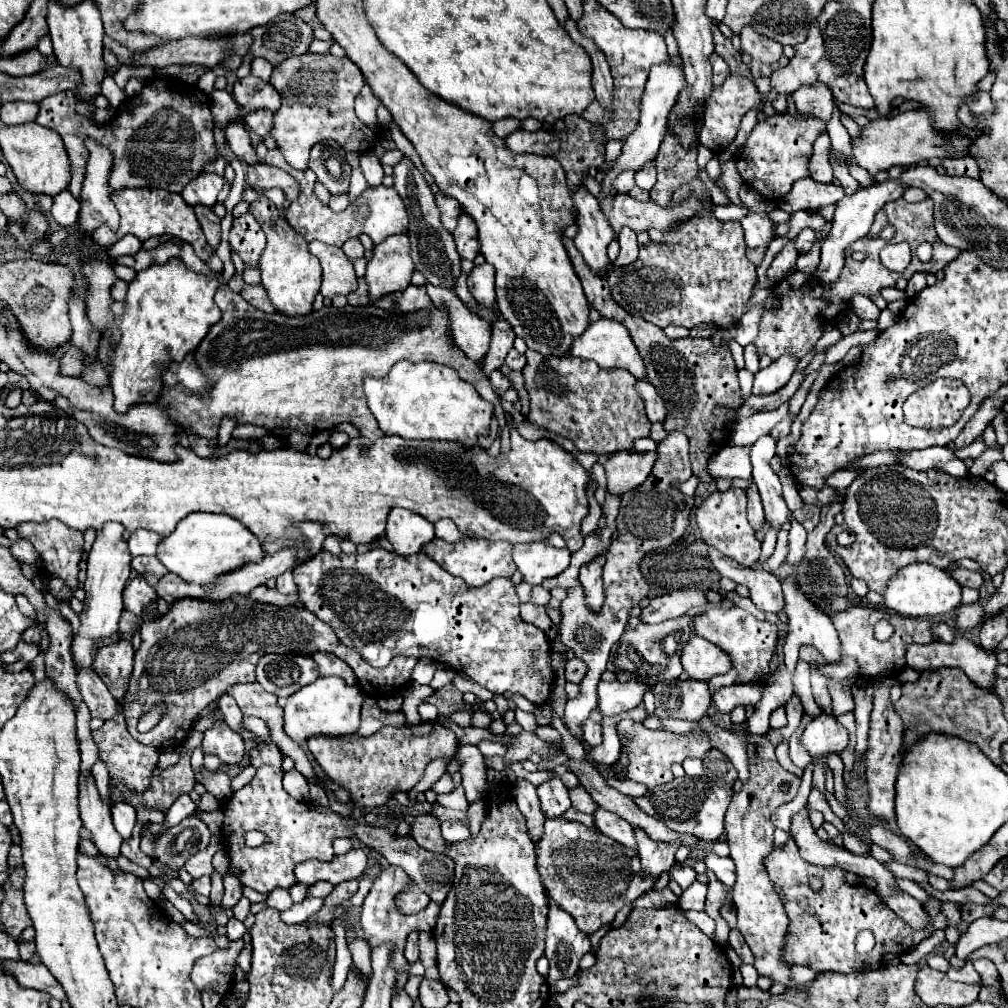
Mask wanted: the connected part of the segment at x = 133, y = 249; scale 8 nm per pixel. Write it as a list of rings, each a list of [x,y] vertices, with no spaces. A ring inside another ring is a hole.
[[[124,235],[114,245],[110,245],[108,253],[112,257],[118,257],[118,255],[134,255],[140,249],[142,249],[142,241],[138,241],[134,235]]]

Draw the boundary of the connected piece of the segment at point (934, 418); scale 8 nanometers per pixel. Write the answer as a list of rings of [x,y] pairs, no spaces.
[[[936,379],[906,399],[904,419],[919,428],[948,427],[960,419],[968,403],[970,393],[962,381]]]

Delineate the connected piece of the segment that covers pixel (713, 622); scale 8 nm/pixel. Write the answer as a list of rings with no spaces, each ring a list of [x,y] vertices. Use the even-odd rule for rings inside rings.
[[[708,607],[704,613],[694,617],[692,625],[696,635],[712,641],[714,645],[724,649],[732,657],[732,663],[738,671],[736,683],[766,683],[768,681],[768,675],[770,675],[768,661],[772,659],[776,637],[778,637],[776,625],[768,621],[760,621],[740,607]]]

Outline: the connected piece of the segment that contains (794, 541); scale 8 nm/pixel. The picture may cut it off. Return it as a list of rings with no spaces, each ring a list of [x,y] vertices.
[[[795,520],[791,521],[790,535],[788,535],[788,557],[786,565],[798,567],[806,555],[806,529]]]

